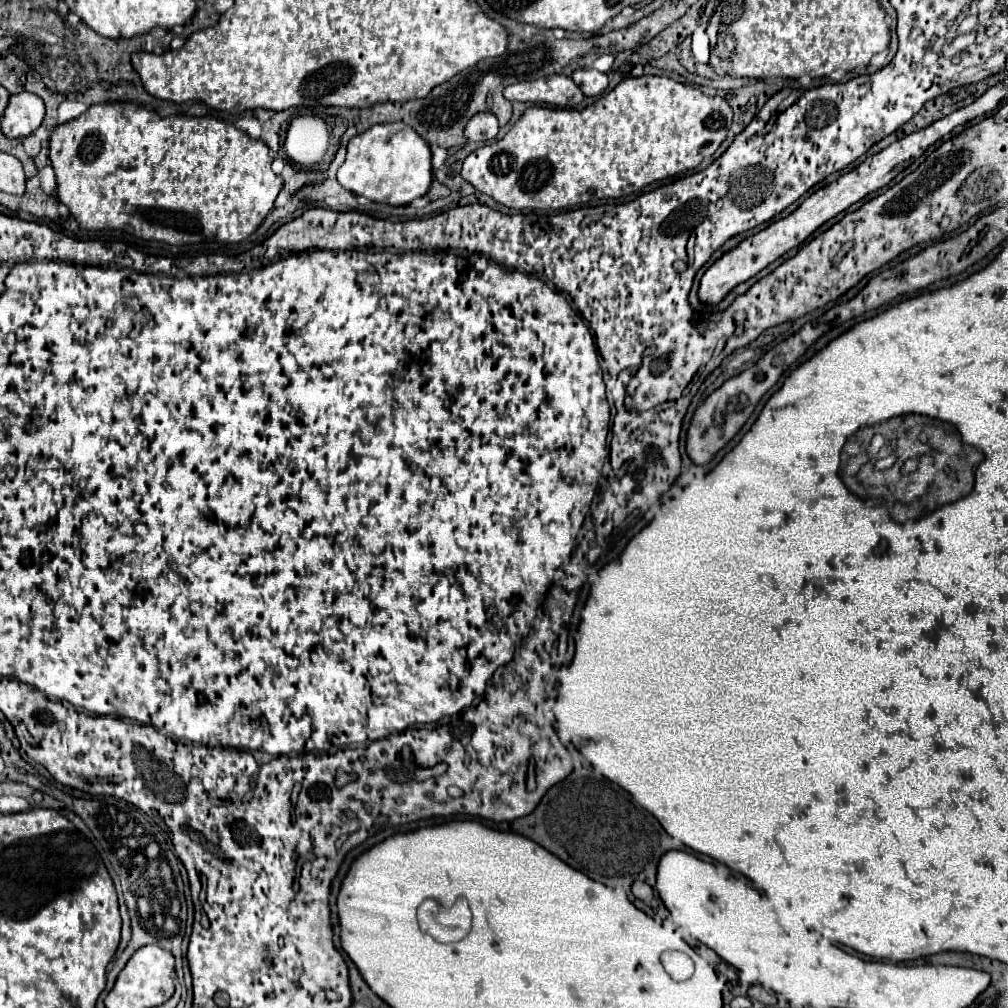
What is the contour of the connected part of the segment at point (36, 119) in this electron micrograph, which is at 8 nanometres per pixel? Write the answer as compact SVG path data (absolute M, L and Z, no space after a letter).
M29 92L13 94L7 110L1 116L1 130L7 138L23 140L41 126L43 116L45 106L35 94Z

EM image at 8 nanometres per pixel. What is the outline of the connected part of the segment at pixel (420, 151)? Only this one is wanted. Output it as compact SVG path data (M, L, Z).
M401 122L373 126L349 140L347 158L337 170L337 180L349 192L365 196L373 202L405 206L411 200L427 194L431 186L433 174L429 144L421 140L421 136L411 130L411 126Z

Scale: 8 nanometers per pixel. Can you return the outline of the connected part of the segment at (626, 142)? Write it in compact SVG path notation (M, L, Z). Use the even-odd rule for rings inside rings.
M637 76L637 78L625 78L621 80L607 96L599 98L597 102L593 102L591 106L583 108L583 110L567 110L567 108L561 108L561 110L551 110L551 108L539 108L539 106L531 106L523 112L523 116L513 124L513 128L505 134L505 138L489 144L489 146L483 146L475 152L471 152L465 162L463 162L463 170L461 170L461 176L473 184L475 190L491 196L493 200L501 202L503 206L507 208L515 208L515 210L569 210L569 208L575 208L579 204L585 204L585 202L591 202L591 200L605 200L605 198L621 198L621 196L629 196L633 192L639 192L641 188L645 188L647 184L651 182L657 182L657 180L665 180L669 176L677 176L681 172L687 172L687 170L693 170L697 168L703 160L711 158L713 152L721 146L721 142L725 140L727 136L727 130L731 126L731 118L733 118L733 110L731 106L725 102L725 98L719 98L719 96L707 96L703 94L701 90L693 88L693 86L687 86L687 84L681 84L681 82L675 82L667 76Z

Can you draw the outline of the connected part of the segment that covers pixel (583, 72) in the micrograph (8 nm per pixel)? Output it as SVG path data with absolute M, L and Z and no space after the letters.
M581 68L573 74L573 82L577 82L585 96L599 96L607 88L607 74L595 68Z

